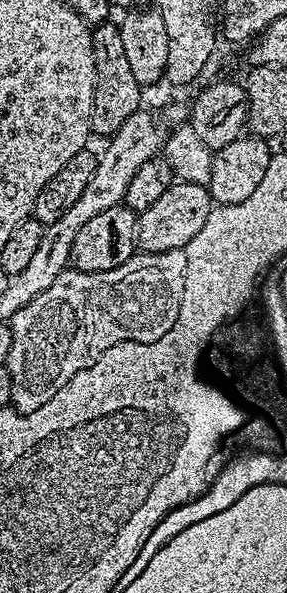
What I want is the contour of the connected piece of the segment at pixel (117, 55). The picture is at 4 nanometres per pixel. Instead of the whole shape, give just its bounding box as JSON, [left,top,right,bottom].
[90,23,143,138]

